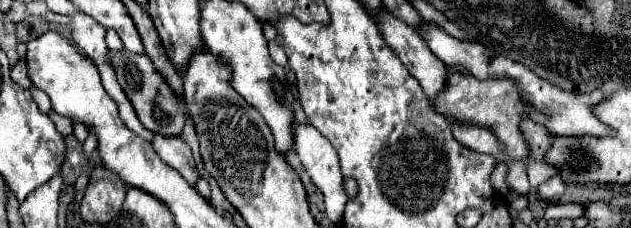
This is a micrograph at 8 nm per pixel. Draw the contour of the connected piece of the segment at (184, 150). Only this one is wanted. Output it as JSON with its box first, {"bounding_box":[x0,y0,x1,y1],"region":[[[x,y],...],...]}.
{"bounding_box":[152,134,198,186],"region":[[[154,134],[152,138],[152,148],[156,150],[156,154],[174,170],[180,172],[180,176],[184,180],[188,180],[192,186],[198,180],[198,172],[194,166],[194,158],[192,158],[192,150],[190,146],[180,138],[180,136],[162,136],[162,134]]]}

